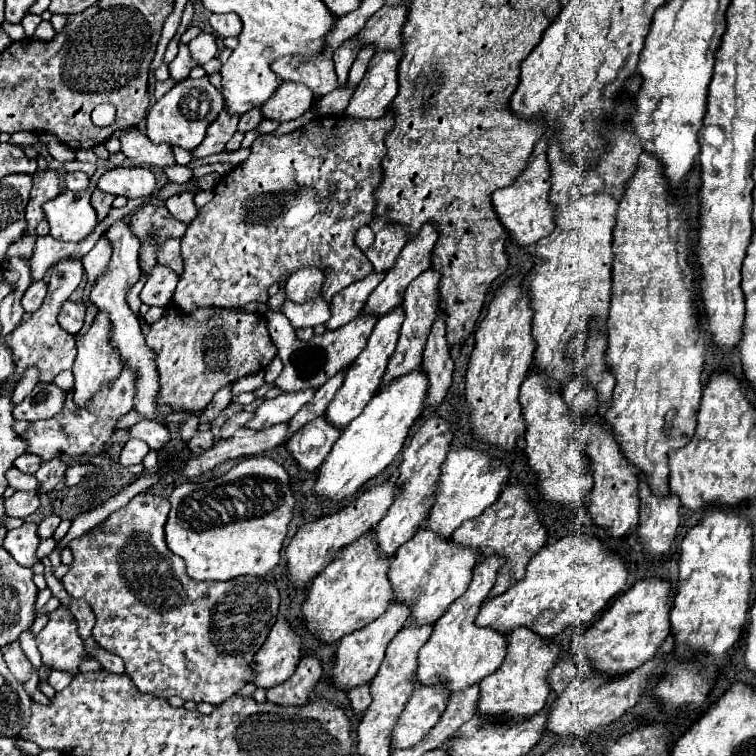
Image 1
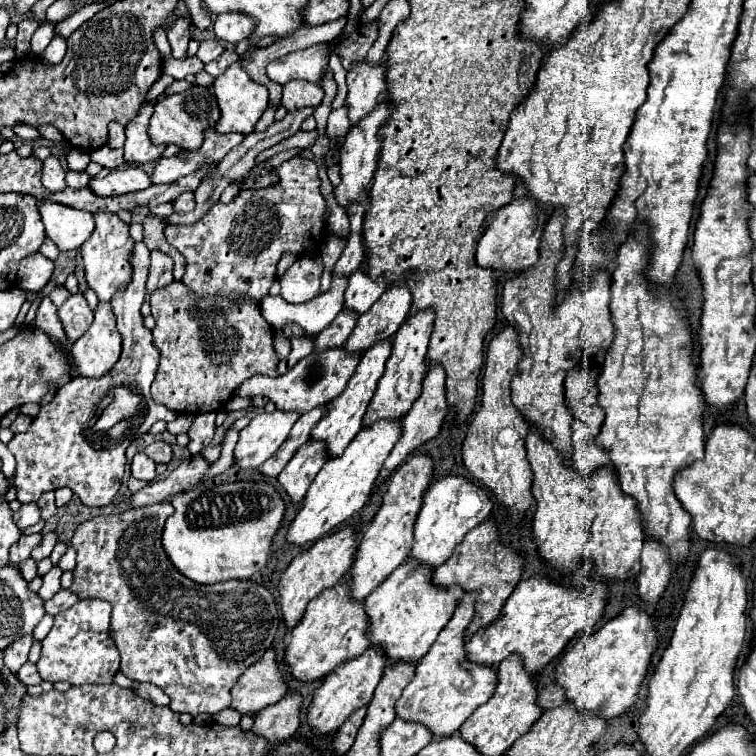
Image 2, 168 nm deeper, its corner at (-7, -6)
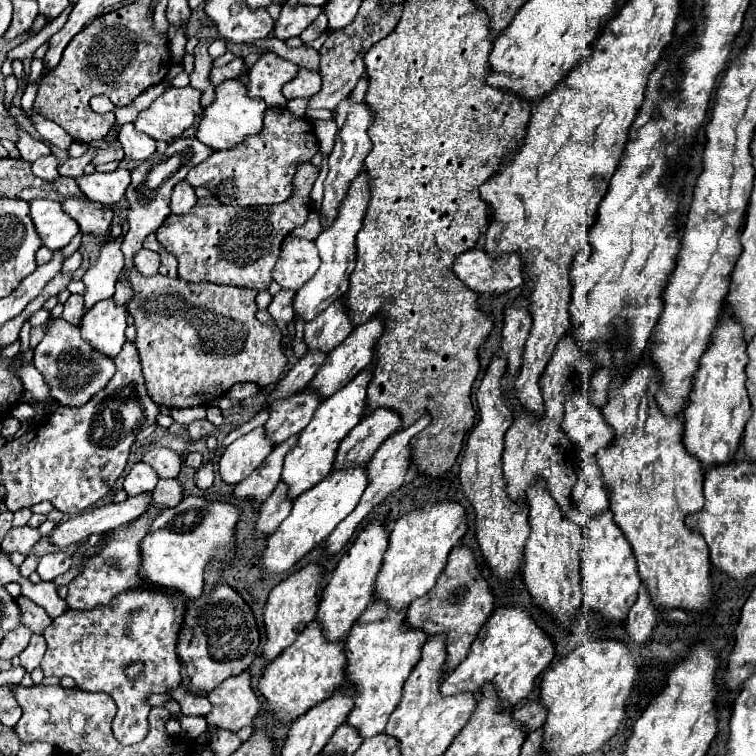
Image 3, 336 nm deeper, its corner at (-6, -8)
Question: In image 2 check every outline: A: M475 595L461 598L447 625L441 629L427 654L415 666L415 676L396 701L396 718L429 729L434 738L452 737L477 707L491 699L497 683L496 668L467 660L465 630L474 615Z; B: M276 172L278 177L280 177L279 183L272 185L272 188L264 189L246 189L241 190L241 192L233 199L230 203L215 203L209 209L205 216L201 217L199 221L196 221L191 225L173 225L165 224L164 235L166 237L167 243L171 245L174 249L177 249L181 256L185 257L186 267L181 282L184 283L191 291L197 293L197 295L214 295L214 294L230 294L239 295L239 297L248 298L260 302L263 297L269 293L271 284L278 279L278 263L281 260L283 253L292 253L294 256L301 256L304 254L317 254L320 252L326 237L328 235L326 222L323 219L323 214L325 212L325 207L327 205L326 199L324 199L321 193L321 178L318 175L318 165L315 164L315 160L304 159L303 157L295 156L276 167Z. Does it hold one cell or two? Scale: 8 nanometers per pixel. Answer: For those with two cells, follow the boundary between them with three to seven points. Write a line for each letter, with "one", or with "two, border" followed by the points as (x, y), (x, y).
A: one
B: one

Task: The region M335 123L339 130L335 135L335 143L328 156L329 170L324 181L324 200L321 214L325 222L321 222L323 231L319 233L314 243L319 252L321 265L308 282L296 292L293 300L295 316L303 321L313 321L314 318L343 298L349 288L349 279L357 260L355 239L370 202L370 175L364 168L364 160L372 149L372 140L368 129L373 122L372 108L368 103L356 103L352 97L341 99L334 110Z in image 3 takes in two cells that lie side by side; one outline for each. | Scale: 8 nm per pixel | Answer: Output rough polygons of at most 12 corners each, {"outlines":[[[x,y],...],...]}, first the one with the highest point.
{"outlines":[[[341,99],[321,214],[332,224],[372,149],[368,103]],[[365,168],[314,240],[320,268],[296,292],[313,321],[348,291],[369,202]]]}

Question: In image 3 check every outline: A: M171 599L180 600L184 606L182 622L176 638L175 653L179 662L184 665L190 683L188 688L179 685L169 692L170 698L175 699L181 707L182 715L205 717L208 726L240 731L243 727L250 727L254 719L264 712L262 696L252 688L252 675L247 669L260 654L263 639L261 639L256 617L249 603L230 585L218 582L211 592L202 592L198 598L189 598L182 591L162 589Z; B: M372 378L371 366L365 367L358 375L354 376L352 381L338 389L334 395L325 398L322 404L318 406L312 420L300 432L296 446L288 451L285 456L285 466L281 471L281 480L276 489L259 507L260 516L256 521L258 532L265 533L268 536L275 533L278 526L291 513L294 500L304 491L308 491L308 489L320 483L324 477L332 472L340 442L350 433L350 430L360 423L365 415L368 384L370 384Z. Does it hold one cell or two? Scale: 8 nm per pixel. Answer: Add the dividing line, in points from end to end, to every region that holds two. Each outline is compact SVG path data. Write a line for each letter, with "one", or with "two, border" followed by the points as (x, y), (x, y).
A: two, border (246, 671), (243, 670), (238, 674), (228, 676), (207, 695), (212, 708), (205, 716)
B: two, border (280, 480), (287, 485), (287, 494), (293, 500)

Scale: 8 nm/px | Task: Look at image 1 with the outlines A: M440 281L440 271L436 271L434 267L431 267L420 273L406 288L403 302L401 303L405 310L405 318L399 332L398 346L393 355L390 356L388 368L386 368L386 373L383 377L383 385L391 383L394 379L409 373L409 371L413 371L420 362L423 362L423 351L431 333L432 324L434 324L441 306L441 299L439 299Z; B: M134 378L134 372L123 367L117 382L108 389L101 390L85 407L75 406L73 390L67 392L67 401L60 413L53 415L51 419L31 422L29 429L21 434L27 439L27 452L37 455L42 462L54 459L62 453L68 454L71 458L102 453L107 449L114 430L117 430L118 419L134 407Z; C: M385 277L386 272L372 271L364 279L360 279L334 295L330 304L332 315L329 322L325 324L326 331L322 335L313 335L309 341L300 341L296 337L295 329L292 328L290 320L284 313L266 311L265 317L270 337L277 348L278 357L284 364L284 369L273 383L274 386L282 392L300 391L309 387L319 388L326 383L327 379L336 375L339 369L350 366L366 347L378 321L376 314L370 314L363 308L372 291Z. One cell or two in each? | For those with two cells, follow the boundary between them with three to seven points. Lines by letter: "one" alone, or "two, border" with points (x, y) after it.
A: one
B: one
C: two, border (362, 310), (354, 318), (338, 328), (326, 330)

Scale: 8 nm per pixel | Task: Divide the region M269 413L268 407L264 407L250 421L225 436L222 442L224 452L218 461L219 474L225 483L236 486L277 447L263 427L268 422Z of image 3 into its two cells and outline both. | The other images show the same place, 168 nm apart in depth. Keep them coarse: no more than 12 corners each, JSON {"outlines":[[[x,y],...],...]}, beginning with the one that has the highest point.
{"outlines":[[[264,407],[250,421],[234,428],[225,436],[225,450],[236,439],[250,433],[256,427],[263,427],[269,419],[268,407]],[[264,427],[225,448],[221,478],[236,486],[276,447]]]}

